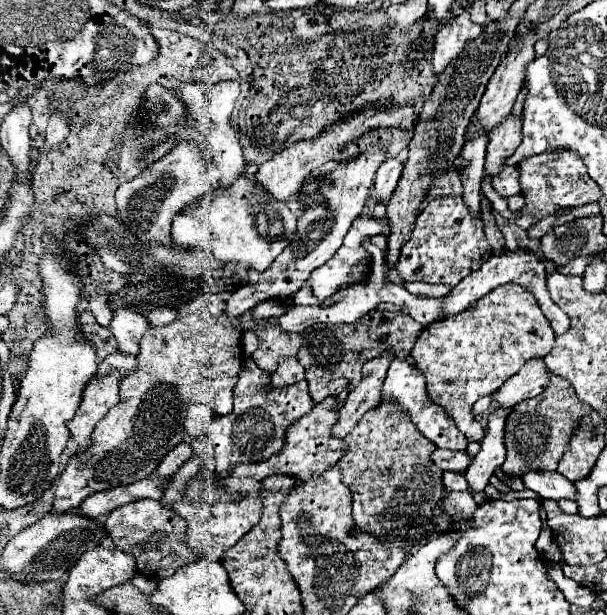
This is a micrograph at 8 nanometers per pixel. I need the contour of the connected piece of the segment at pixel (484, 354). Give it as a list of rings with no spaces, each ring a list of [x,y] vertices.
[[[500,285],[500,287],[492,289],[488,295],[480,297],[474,303],[474,307],[470,307],[468,311],[462,311],[454,317],[444,317],[436,323],[424,327],[420,337],[416,339],[410,355],[414,357],[418,371],[426,379],[428,397],[434,403],[442,405],[450,413],[450,417],[456,421],[456,427],[460,427],[460,431],[468,439],[482,441],[484,429],[474,419],[472,405],[480,397],[494,393],[508,377],[512,377],[516,371],[520,371],[520,367],[528,359],[540,359],[540,357],[548,355],[552,347],[554,347],[554,331],[552,331],[548,319],[544,317],[544,313],[540,311],[536,299],[520,285]]]

